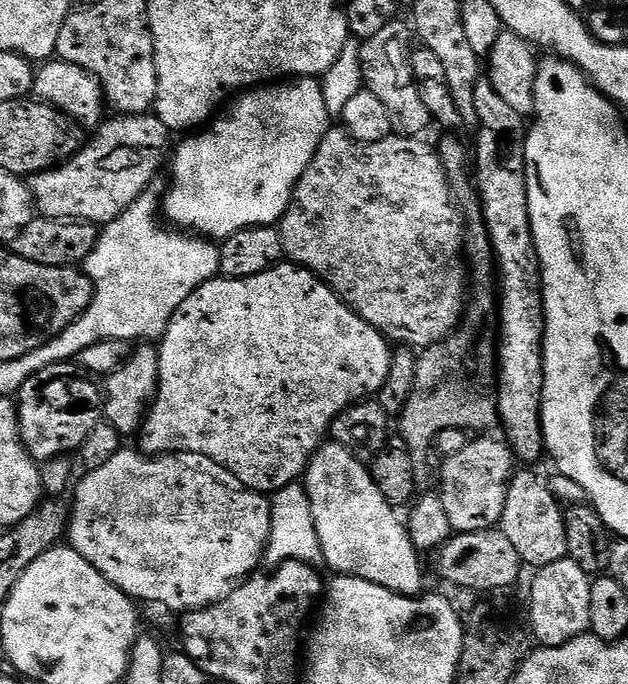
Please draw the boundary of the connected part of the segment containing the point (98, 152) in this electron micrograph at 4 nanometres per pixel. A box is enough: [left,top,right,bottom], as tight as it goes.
[27,114,170,226]

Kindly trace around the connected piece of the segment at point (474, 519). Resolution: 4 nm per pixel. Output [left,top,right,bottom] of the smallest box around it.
[438,438,518,534]

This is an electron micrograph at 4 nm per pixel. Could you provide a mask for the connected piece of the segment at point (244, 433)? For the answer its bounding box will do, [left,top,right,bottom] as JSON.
[138,262,393,494]

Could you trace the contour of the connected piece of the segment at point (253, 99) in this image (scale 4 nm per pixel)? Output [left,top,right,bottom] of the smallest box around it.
[162,76,330,242]

